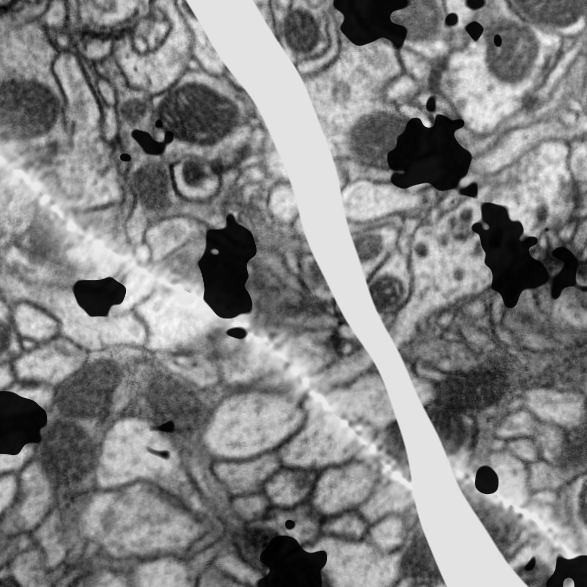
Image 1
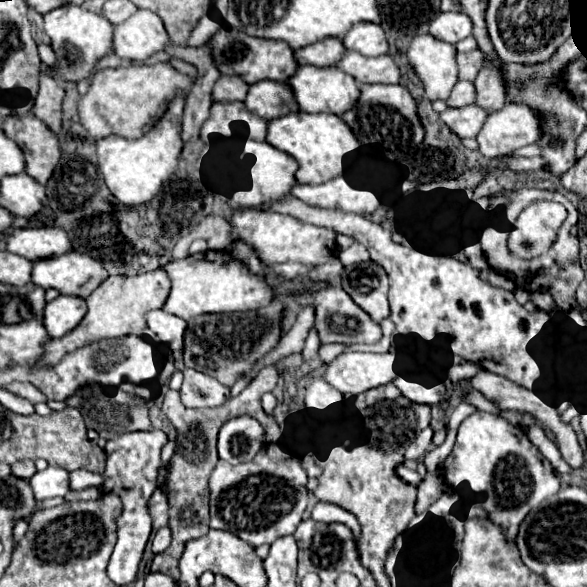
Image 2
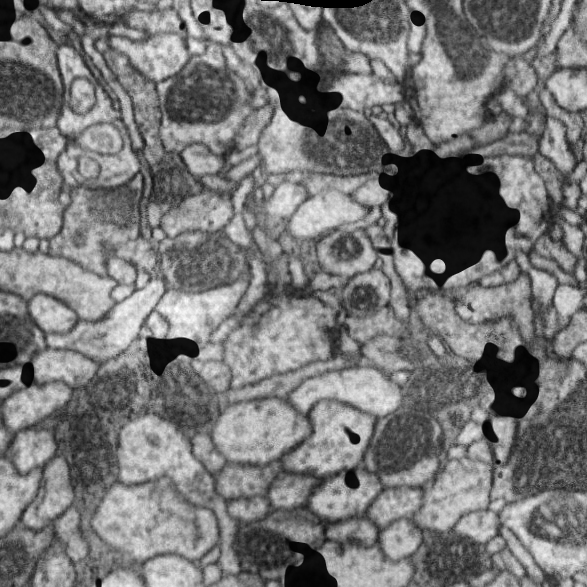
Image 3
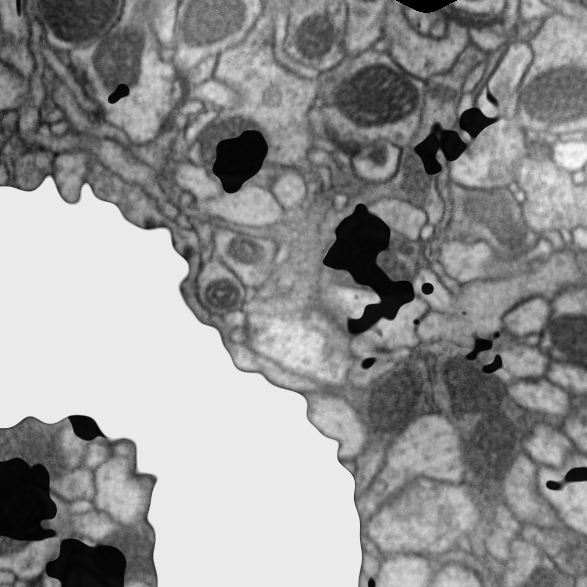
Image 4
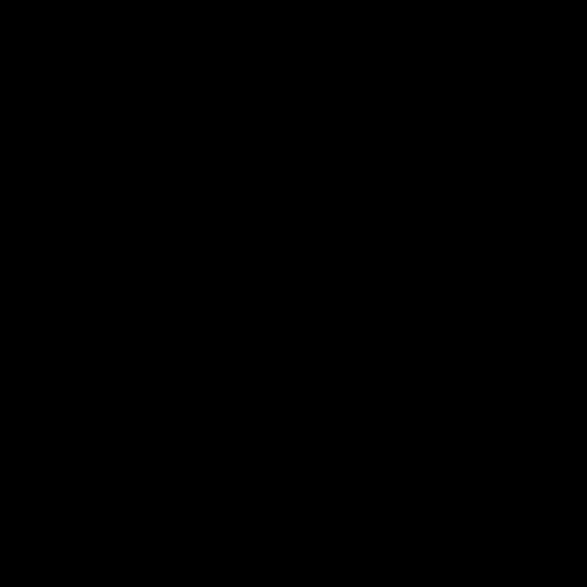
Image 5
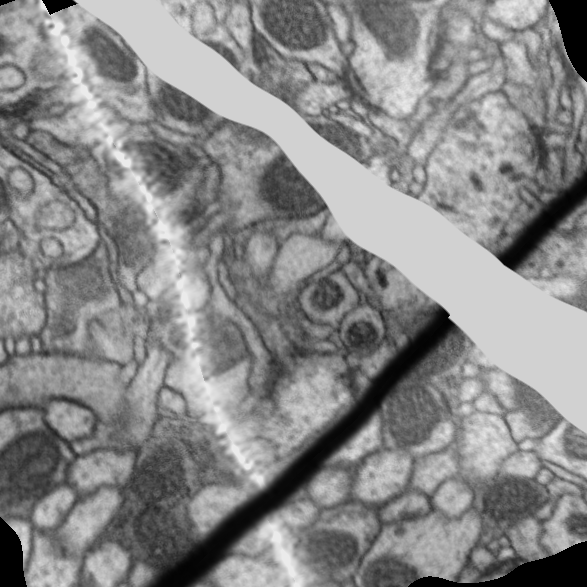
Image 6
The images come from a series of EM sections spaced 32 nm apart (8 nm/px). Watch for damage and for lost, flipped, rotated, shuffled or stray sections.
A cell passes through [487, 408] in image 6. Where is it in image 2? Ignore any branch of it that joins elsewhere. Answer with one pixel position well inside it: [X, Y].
[463, 93]

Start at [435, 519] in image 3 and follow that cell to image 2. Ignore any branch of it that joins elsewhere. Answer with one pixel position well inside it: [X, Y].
[434, 60]

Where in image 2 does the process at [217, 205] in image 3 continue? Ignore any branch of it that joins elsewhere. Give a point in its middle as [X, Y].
[197, 391]

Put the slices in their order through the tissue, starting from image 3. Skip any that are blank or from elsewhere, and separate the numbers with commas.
3, 6, 4, 1, 2

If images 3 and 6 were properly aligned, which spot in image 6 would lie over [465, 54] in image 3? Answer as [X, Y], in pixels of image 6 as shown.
[391, 26]

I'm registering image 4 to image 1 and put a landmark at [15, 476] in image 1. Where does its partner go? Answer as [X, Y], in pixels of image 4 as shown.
[538, 468]

